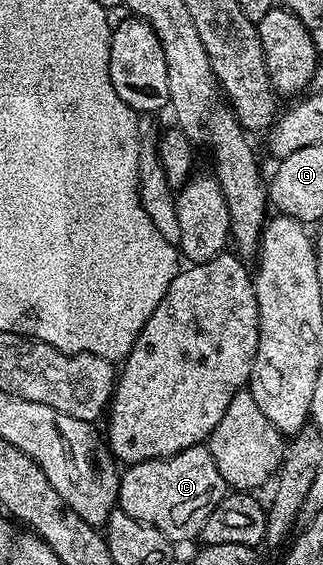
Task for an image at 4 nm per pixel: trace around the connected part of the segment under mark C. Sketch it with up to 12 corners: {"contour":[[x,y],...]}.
{"contour":[[208,445],[124,467],[119,509],[174,544],[227,487]]}

